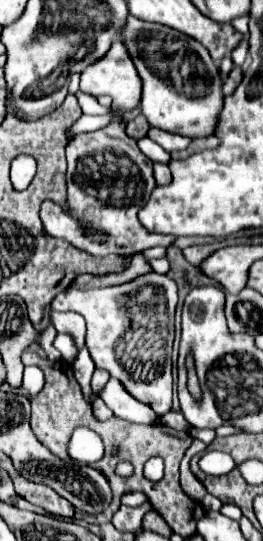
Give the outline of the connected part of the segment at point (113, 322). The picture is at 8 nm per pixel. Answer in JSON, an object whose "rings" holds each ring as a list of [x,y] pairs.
{"rings":[[[156,272],[140,276],[122,286],[78,290],[74,286],[60,292],[52,308],[78,312],[86,318],[86,346],[96,368],[118,378],[126,390],[140,402],[152,406],[158,416],[172,408],[172,340],[174,340],[174,308],[176,282]]]}

